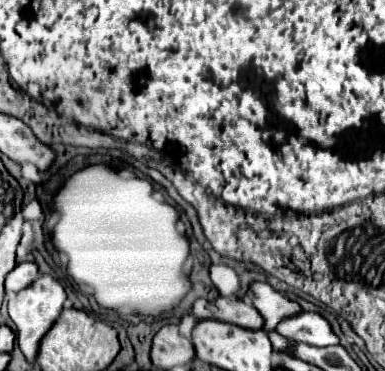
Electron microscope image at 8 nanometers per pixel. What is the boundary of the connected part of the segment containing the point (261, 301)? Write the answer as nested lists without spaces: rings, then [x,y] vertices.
[[[253,283],[247,295],[251,297],[253,307],[261,313],[265,321],[263,323],[265,331],[275,331],[281,319],[289,319],[291,315],[297,315],[303,311],[303,307],[297,301],[283,297],[279,291],[275,291],[267,283]]]

